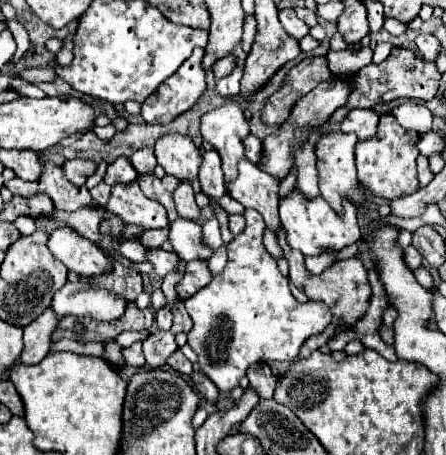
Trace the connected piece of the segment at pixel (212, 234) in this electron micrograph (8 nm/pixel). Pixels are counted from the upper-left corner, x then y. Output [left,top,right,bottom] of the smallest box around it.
[202,213,222,251]

